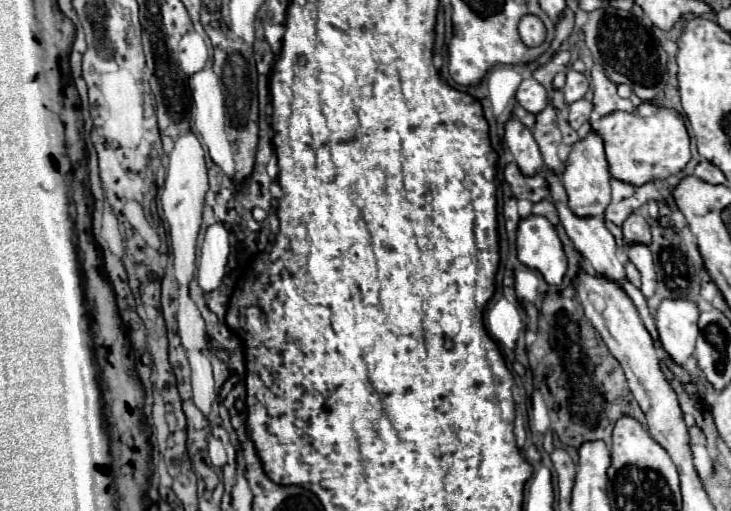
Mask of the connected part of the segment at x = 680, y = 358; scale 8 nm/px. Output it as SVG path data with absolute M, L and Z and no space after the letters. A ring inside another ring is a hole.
M664 299L656 311L662 347L678 365L684 365L694 353L698 315L700 309L692 299Z

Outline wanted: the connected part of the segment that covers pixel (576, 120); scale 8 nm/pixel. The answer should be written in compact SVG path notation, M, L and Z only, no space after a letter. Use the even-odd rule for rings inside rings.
M580 99L580 101L570 105L568 123L578 131L582 125L586 125L590 121L590 113L592 113L592 103L586 99Z

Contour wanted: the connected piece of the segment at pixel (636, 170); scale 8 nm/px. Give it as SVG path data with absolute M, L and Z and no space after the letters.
M642 103L634 113L616 111L606 117L598 117L596 121L592 119L590 127L602 137L610 175L618 181L640 187L642 183L676 175L690 161L690 139L684 119L672 109Z

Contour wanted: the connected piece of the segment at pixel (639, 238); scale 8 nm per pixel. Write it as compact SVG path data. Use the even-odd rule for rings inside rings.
M632 213L624 227L622 227L622 235L624 235L624 243L646 243L650 245L650 225L648 221L638 215L638 213Z

